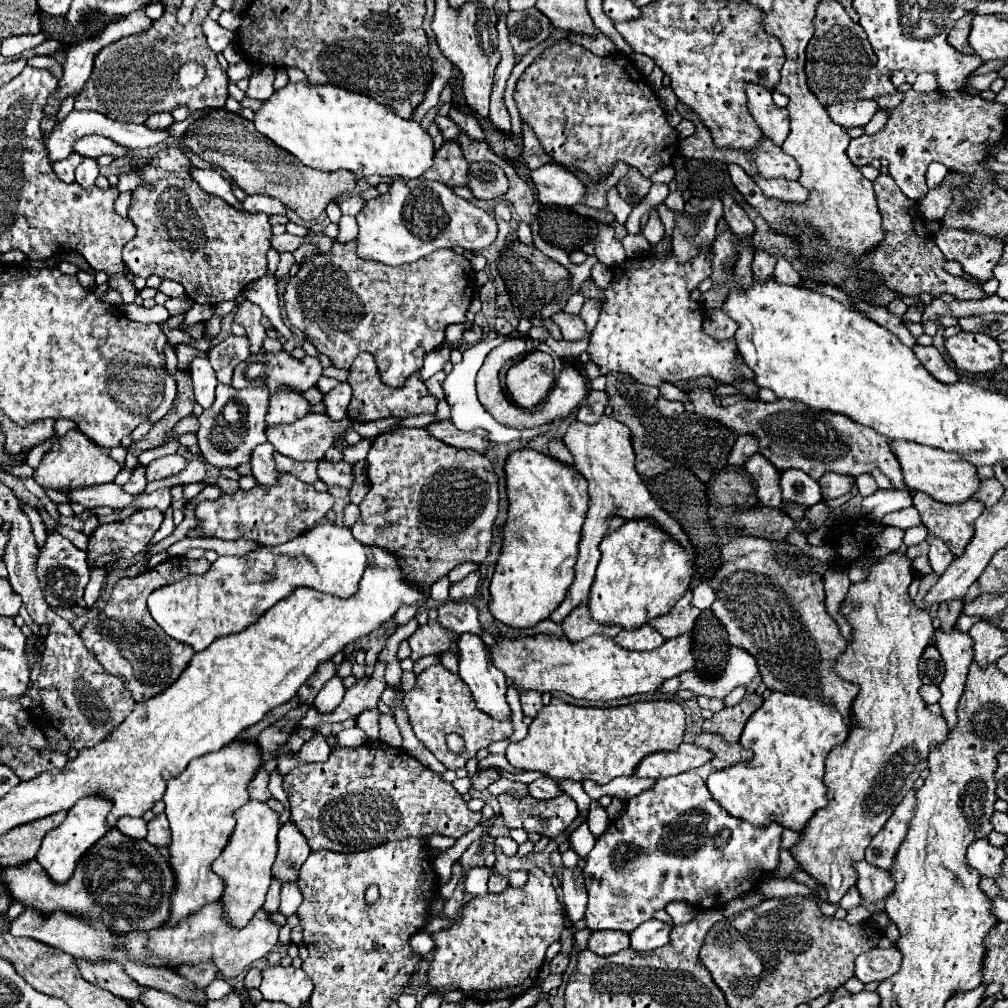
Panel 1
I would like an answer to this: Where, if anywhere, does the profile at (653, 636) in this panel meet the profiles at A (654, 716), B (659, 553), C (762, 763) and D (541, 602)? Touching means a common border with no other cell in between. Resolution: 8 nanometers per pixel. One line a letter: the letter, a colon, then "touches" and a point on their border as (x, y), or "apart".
A: apart
B: touches (635, 629)
C: apart
D: apart

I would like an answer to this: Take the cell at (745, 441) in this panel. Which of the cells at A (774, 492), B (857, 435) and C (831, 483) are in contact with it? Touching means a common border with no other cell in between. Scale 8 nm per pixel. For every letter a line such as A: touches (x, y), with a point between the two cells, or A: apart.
A: touches (750, 456)
B: touches (754, 435)
C: apart

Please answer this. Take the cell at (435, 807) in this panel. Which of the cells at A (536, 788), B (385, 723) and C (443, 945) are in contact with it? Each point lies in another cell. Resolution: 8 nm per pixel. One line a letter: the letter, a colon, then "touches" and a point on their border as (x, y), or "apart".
A: apart
B: touches (388, 744)
C: apart

